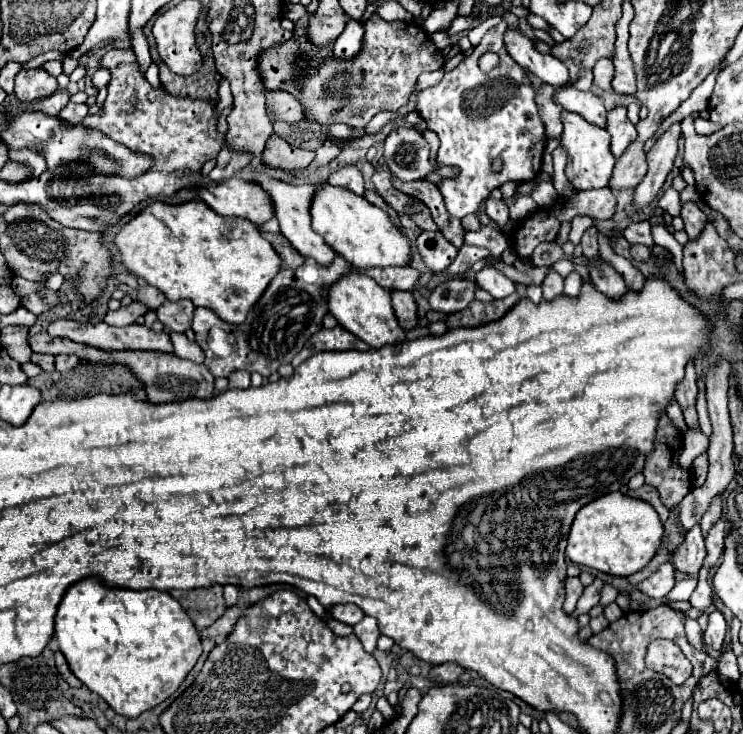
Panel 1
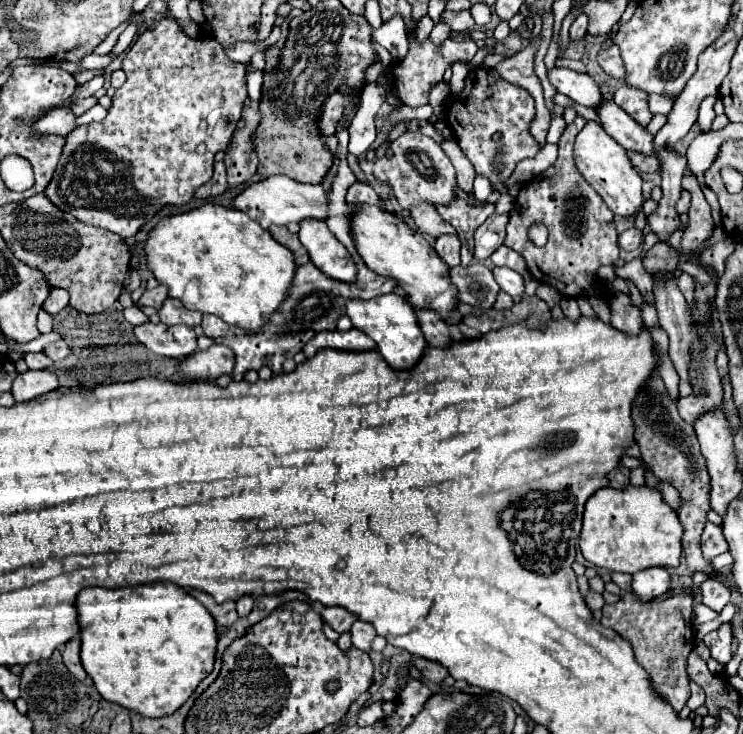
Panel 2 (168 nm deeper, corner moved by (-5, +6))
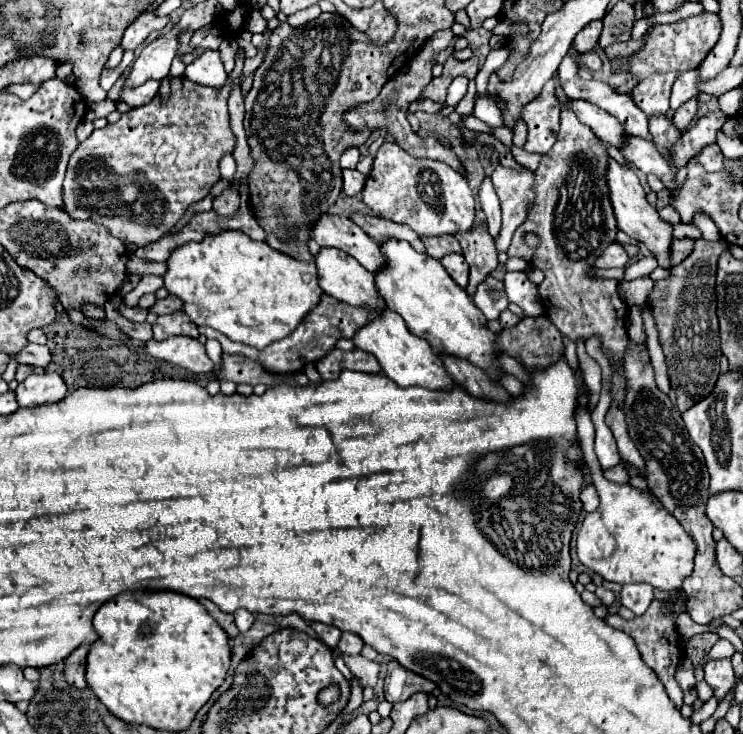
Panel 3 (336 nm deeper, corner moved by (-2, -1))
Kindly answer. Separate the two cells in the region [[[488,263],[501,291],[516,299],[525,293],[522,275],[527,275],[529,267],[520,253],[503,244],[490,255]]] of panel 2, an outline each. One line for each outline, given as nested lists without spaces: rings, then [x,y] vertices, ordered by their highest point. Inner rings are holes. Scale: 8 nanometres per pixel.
[[[506,244],[501,245],[490,255],[488,260],[490,267],[493,266],[506,266],[509,269],[513,269],[516,273],[522,275],[527,275],[528,268],[527,263],[517,251],[514,251],[511,247],[506,246]]]
[[[493,266],[491,270],[494,280],[498,283],[501,291],[508,293],[508,295],[516,299],[525,293],[523,277],[516,271],[506,266]]]

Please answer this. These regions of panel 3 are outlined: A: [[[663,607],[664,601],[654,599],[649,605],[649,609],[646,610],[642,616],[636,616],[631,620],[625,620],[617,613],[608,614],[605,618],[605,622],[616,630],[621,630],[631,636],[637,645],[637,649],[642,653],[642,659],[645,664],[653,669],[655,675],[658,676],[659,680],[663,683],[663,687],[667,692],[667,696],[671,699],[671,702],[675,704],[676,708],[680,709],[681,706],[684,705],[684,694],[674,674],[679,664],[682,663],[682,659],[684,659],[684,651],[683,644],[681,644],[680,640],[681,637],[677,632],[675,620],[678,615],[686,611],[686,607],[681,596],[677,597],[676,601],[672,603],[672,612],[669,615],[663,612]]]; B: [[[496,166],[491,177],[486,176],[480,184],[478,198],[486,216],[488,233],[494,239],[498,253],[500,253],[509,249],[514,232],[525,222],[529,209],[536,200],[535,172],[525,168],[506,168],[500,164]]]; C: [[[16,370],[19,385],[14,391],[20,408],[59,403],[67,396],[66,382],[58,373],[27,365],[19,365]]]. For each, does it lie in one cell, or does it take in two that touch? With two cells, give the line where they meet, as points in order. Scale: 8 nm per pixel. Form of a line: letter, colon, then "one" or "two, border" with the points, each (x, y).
A: one
B: two, border (491, 177), (490, 180), (498, 198), (501, 211), (501, 224), (495, 239)
C: two, border (45, 372), (39, 374), (31, 373), (19, 383)

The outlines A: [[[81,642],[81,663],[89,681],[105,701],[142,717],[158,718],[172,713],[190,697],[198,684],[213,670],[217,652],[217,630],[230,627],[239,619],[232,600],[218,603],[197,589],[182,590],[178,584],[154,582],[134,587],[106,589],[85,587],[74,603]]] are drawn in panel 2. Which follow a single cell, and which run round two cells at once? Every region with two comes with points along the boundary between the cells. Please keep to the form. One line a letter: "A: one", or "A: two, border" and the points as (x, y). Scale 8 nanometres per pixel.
A: two, border (188, 590), (188, 593), (211, 616), (218, 628)

